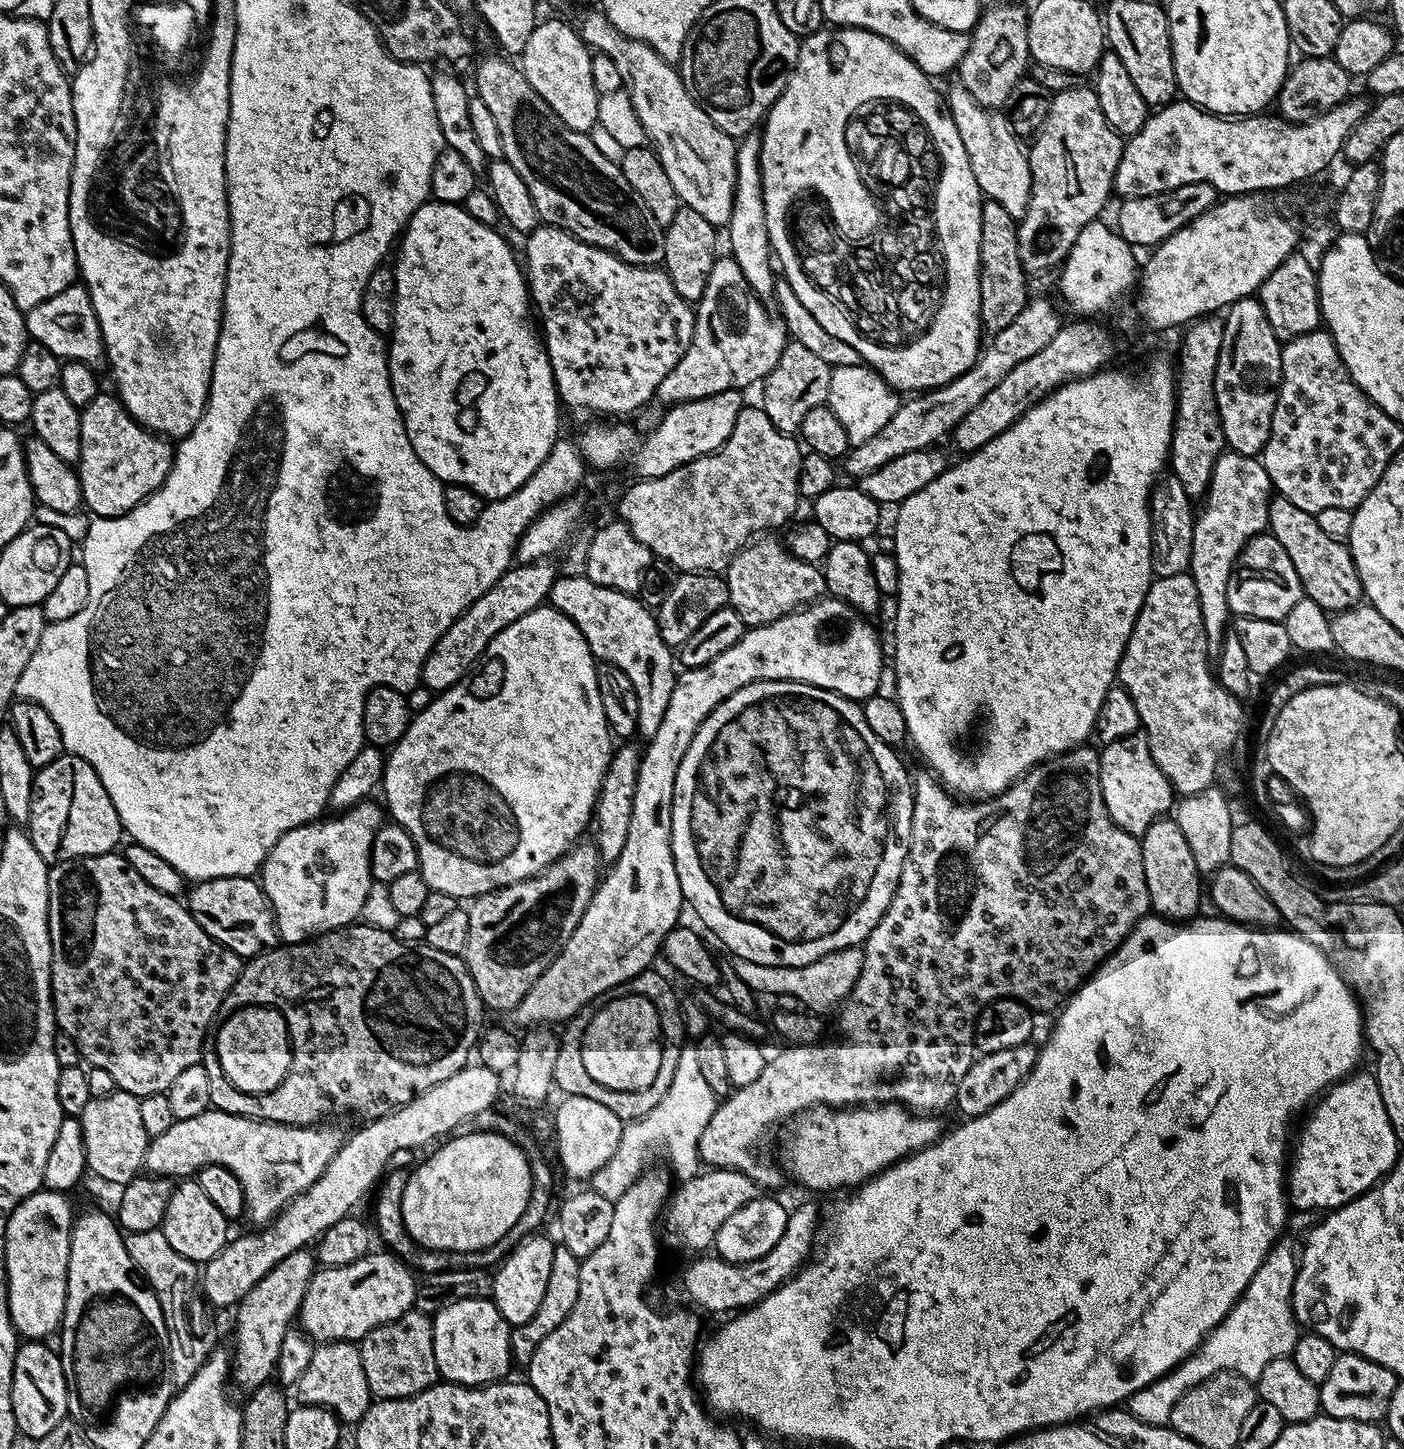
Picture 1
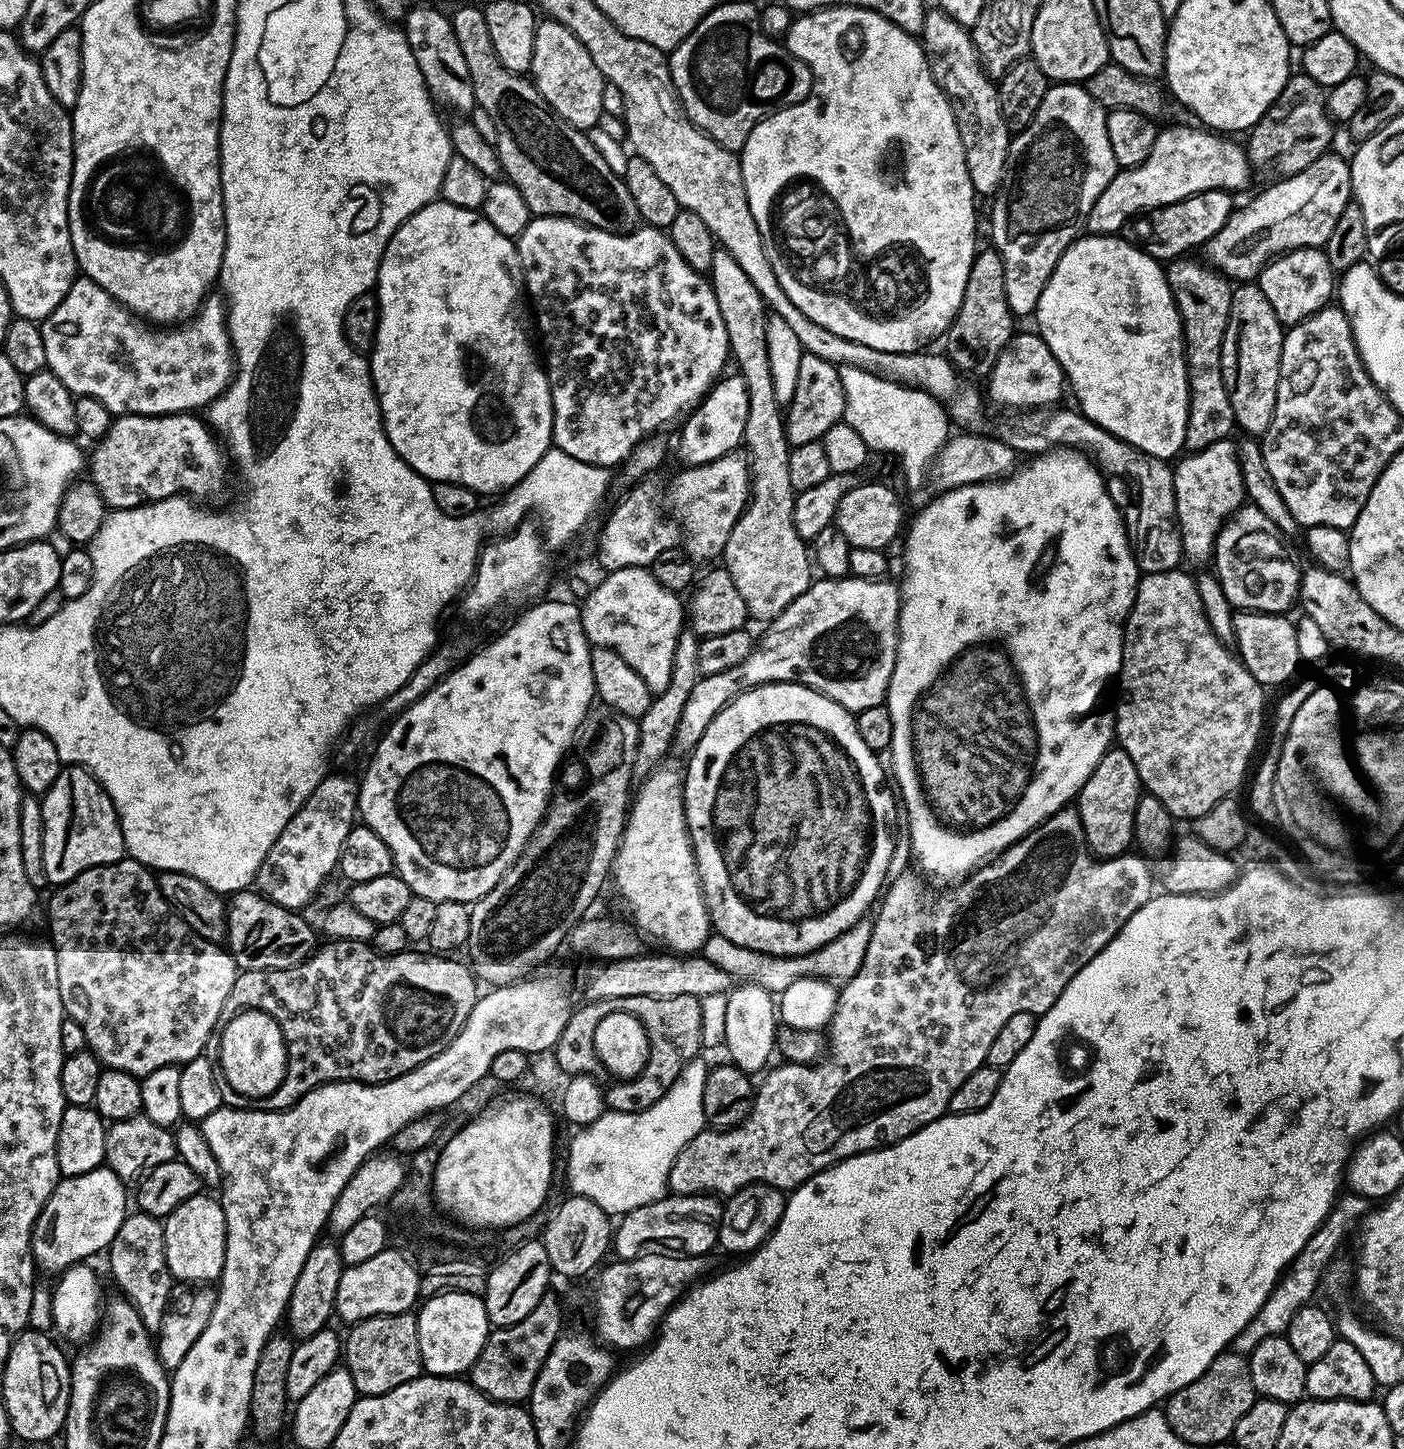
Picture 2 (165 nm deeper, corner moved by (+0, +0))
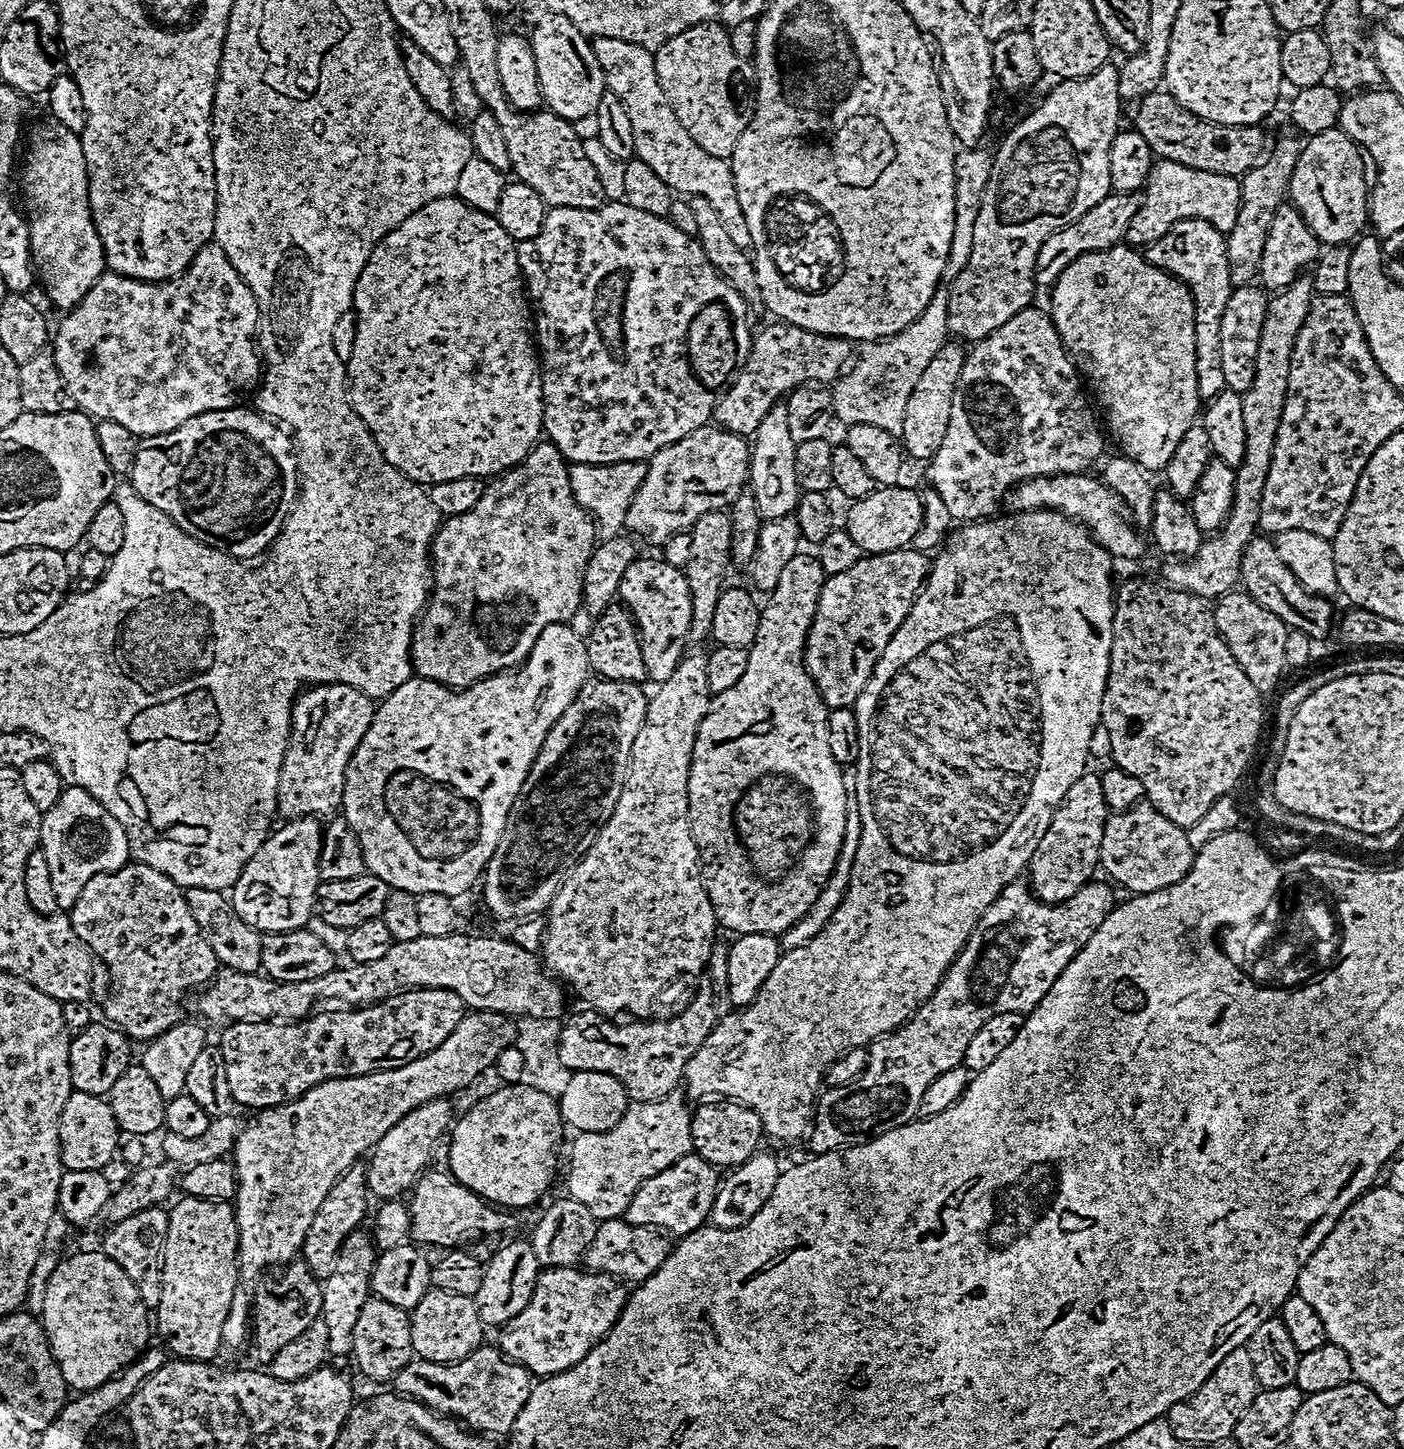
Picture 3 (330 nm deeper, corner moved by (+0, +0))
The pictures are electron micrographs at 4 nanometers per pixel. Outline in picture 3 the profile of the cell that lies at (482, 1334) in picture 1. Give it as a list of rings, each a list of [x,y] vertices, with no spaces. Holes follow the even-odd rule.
[[[432,1288],[417,1302],[416,1307],[411,1309],[410,1315],[412,1351],[421,1360],[453,1364],[455,1360],[466,1358],[475,1348],[481,1347],[482,1325],[475,1299],[471,1296]]]

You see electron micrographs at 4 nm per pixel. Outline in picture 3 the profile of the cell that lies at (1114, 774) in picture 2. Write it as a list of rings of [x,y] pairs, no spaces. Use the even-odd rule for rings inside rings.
[[[1092,770],[1085,771],[1072,785],[1056,807],[1042,842],[1038,842],[1036,853],[1030,861],[1030,887],[1039,900],[1045,904],[1061,904],[1078,889],[1093,879],[1092,871],[1097,871],[1100,863],[1100,847],[1104,823],[1108,821],[1109,810],[1106,798],[1102,798],[1102,782]]]

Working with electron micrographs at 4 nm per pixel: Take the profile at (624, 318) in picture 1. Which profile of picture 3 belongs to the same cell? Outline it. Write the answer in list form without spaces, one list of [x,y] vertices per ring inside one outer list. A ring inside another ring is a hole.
[[[605,202],[599,208],[549,207],[542,222],[542,230],[533,240],[517,243],[518,266],[524,277],[526,295],[534,309],[534,339],[542,365],[540,385],[544,395],[543,435],[572,464],[613,464],[627,460],[647,461],[658,450],[686,438],[694,430],[705,427],[713,419],[716,403],[724,391],[732,385],[737,372],[743,368],[752,352],[754,328],[748,325],[750,305],[743,300],[710,266],[710,258],[702,250],[700,241],[682,234],[663,216],[646,214],[646,210],[634,210],[627,202]]]

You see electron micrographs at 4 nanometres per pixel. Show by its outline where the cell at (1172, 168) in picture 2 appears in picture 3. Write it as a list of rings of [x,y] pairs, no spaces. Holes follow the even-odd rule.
[[[1112,192],[1098,206],[1086,210],[1082,218],[1078,218],[1072,224],[1067,224],[1065,228],[1060,228],[1038,250],[1036,259],[1036,283],[1041,289],[1051,289],[1056,283],[1056,279],[1084,252],[1101,252],[1104,248],[1115,248],[1127,237],[1130,218],[1138,214],[1141,197],[1134,192]]]

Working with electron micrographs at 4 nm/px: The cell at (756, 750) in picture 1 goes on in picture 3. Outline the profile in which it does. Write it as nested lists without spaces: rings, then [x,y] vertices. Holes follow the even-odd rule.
[[[801,550],[796,552],[794,558],[790,558],[790,562],[786,562],[786,567],[783,568],[782,574],[778,578],[778,586],[767,597],[768,605],[765,603],[763,607],[761,607],[758,634],[754,638],[752,647],[748,649],[748,661],[746,662],[746,670],[742,674],[742,678],[738,678],[738,683],[734,686],[730,686],[730,690],[718,692],[713,695],[710,701],[709,710],[698,726],[698,734],[696,735],[694,750],[692,751],[692,765],[690,766],[690,774],[688,775],[688,817],[690,818],[690,826],[692,827],[692,837],[696,843],[696,848],[700,851],[700,867],[704,874],[704,884],[708,887],[708,897],[714,906],[714,914],[716,915],[719,927],[721,929],[729,928],[732,934],[739,934],[742,936],[746,934],[770,934],[771,936],[779,937],[781,935],[780,932],[786,931],[787,928],[794,927],[804,915],[807,917],[809,913],[817,907],[820,893],[825,885],[827,885],[824,883],[827,882],[828,875],[831,874],[832,867],[835,866],[836,859],[840,856],[840,847],[844,844],[844,831],[848,828],[848,808],[850,812],[850,792],[848,796],[848,788],[844,785],[844,776],[840,773],[843,772],[842,766],[834,758],[834,754],[830,754],[830,742],[828,741],[829,709],[826,707],[824,701],[820,699],[820,691],[816,689],[816,684],[812,680],[812,675],[804,666],[804,645],[808,643],[808,631],[812,626],[812,619],[816,617],[816,607],[820,601],[820,591],[822,590],[825,579],[826,577],[822,570],[822,566],[818,562],[818,558],[811,551],[807,552],[807,550]]]

